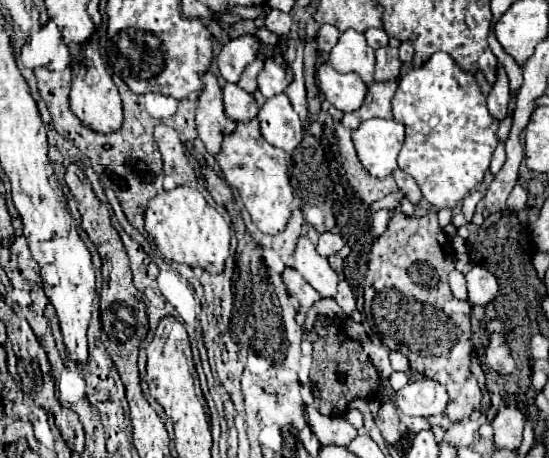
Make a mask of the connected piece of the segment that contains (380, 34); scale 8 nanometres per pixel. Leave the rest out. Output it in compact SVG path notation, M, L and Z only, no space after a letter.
M368 29L364 35L366 35L368 45L372 49L380 49L380 47L386 47L388 45L388 35L386 35L384 29Z

